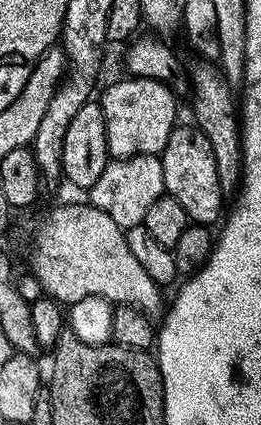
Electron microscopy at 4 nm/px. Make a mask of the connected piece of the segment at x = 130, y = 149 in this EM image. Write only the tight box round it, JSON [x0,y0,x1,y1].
[101,77,177,159]

